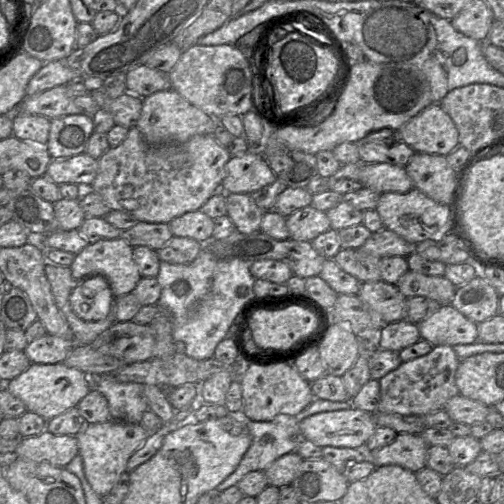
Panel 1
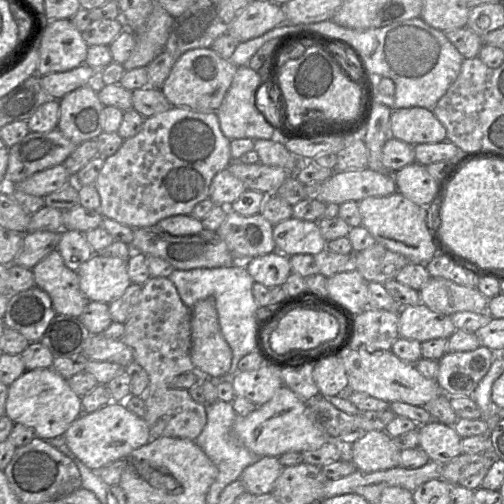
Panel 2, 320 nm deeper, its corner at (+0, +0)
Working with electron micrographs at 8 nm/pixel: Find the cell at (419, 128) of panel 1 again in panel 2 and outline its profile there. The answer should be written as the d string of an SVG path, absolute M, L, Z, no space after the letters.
M409 107L392 110L392 136L411 145L447 140L447 131L432 110Z

